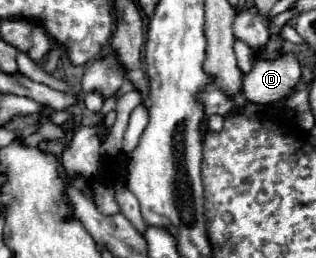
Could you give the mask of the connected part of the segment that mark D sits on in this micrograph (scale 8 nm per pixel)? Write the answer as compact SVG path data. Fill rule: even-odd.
M282 51L278 59L262 59L254 55L252 69L244 75L242 91L250 103L274 105L296 89L300 77L300 63L290 51Z

